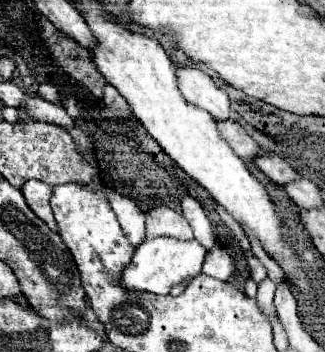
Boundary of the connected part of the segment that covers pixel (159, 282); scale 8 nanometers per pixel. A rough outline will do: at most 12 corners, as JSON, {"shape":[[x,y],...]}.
{"shape":[[198,241],[136,247],[120,287],[168,295],[200,273]]}

